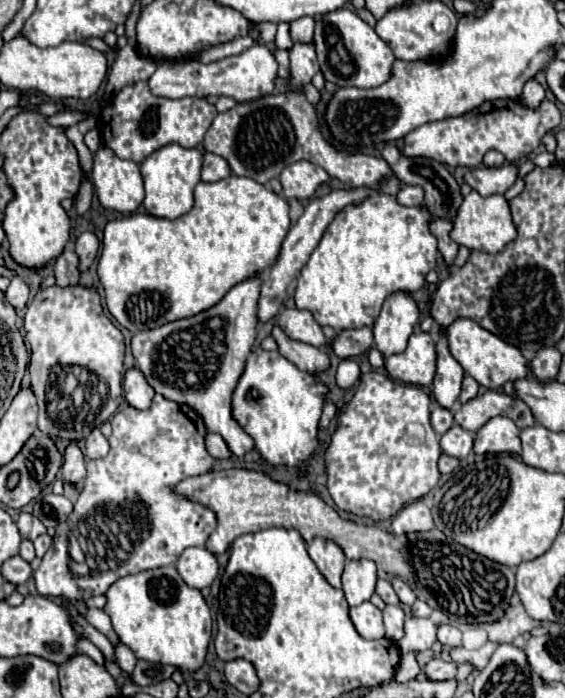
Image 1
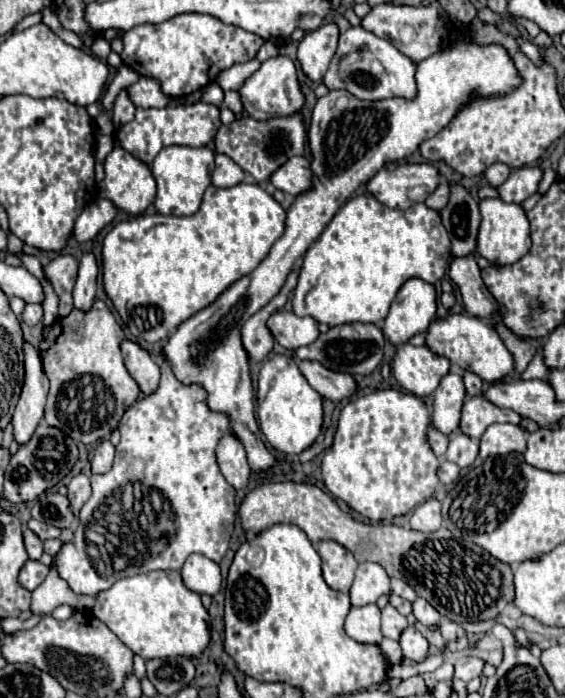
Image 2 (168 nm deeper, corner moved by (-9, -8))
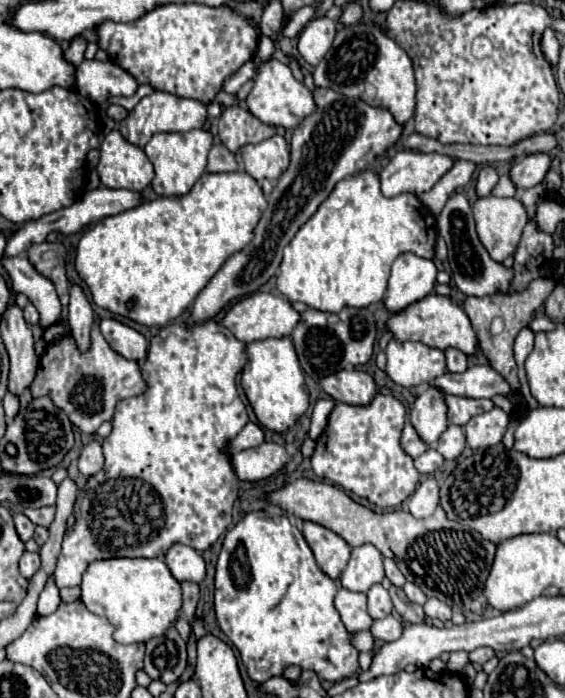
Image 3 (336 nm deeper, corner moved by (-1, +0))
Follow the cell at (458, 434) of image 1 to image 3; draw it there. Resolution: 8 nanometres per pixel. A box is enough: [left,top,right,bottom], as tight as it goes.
[437,425,465,459]

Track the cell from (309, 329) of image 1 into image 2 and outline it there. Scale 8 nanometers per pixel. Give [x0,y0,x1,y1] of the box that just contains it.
[267,309,319,351]

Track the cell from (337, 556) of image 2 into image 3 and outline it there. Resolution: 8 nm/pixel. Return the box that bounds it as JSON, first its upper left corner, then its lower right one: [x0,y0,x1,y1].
[303,521,351,579]

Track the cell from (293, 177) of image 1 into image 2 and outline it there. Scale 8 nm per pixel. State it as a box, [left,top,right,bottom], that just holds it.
[269,157,311,195]

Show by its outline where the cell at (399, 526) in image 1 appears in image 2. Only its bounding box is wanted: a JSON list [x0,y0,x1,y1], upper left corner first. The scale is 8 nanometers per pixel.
[411,499,441,533]

